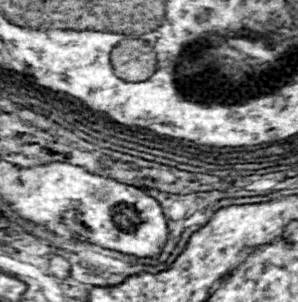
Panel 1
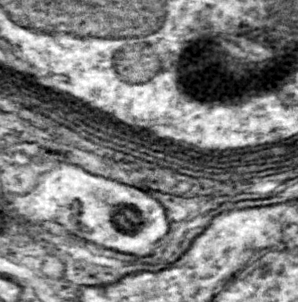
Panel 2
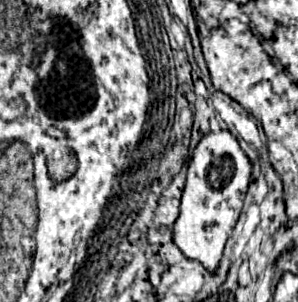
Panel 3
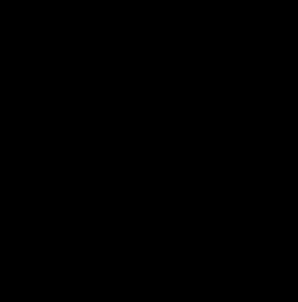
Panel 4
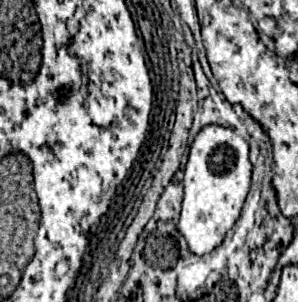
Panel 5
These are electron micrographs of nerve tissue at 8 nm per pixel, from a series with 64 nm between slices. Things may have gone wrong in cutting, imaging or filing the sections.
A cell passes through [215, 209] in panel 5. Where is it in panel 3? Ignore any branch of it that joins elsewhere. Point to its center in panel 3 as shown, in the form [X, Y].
[217, 185]

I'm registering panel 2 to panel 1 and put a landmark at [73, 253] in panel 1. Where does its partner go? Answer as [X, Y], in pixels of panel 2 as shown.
[68, 254]

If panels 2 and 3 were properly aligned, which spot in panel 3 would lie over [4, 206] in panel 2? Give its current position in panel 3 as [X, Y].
[213, 296]

